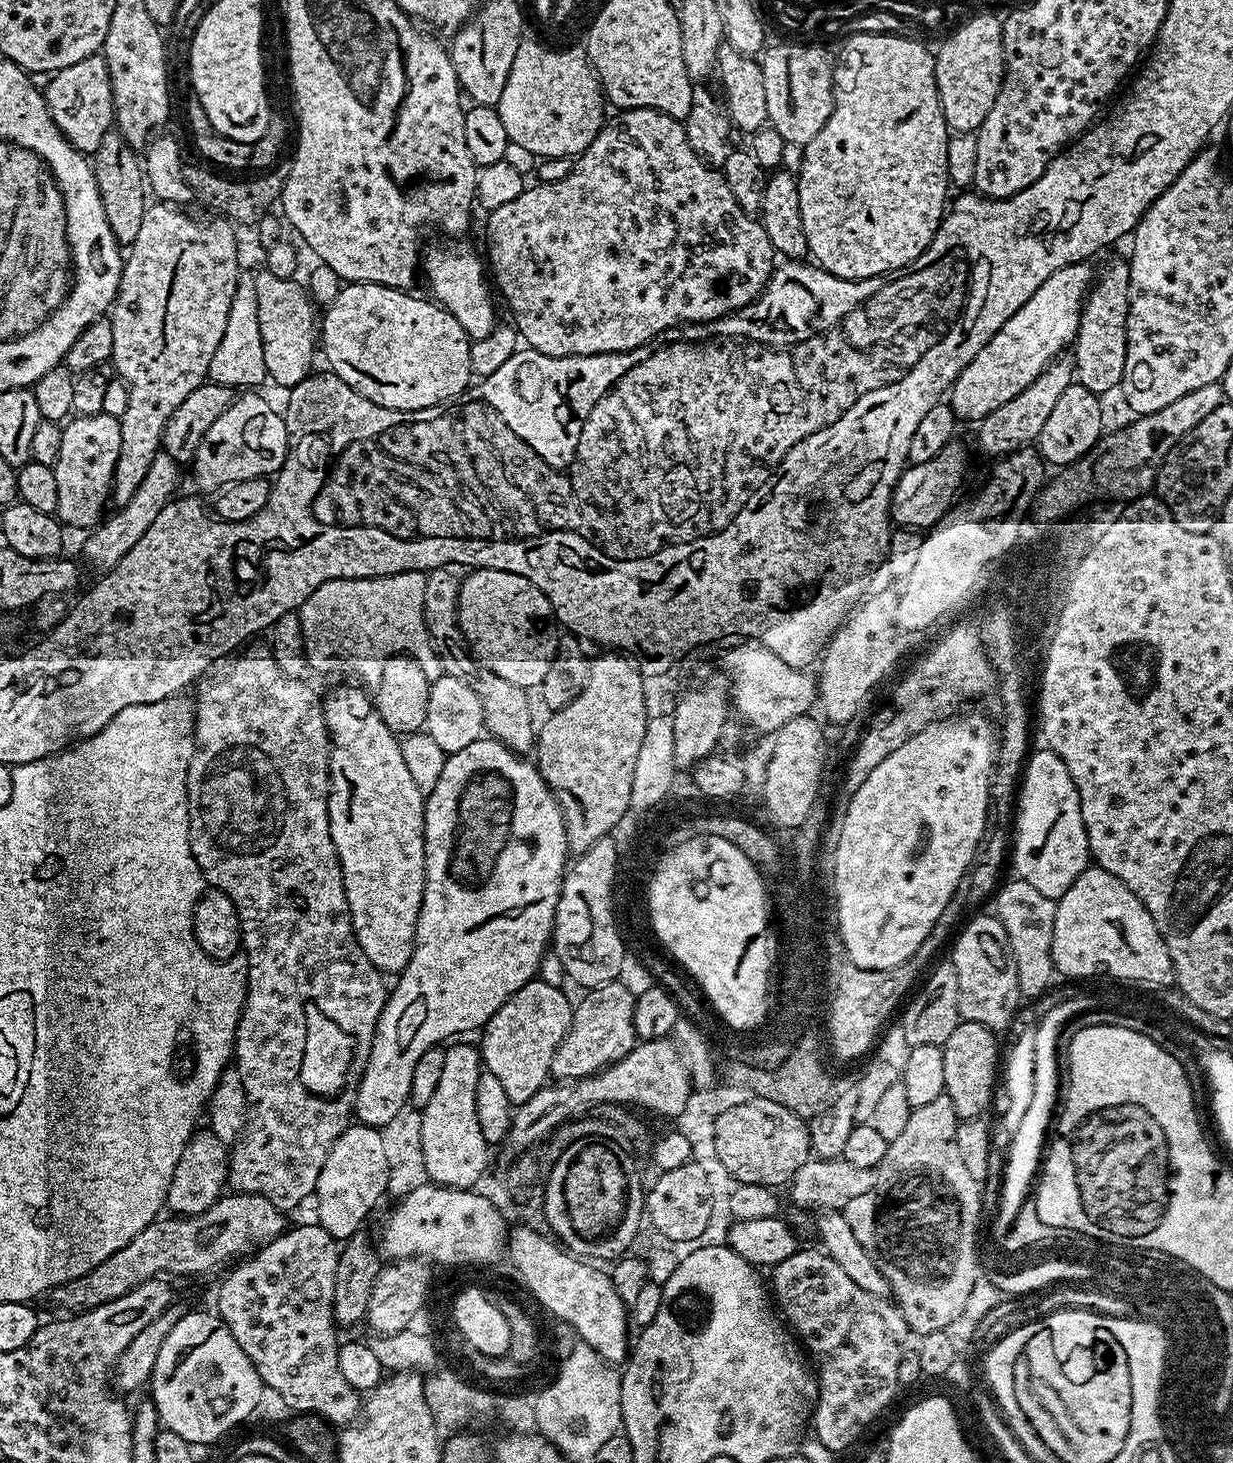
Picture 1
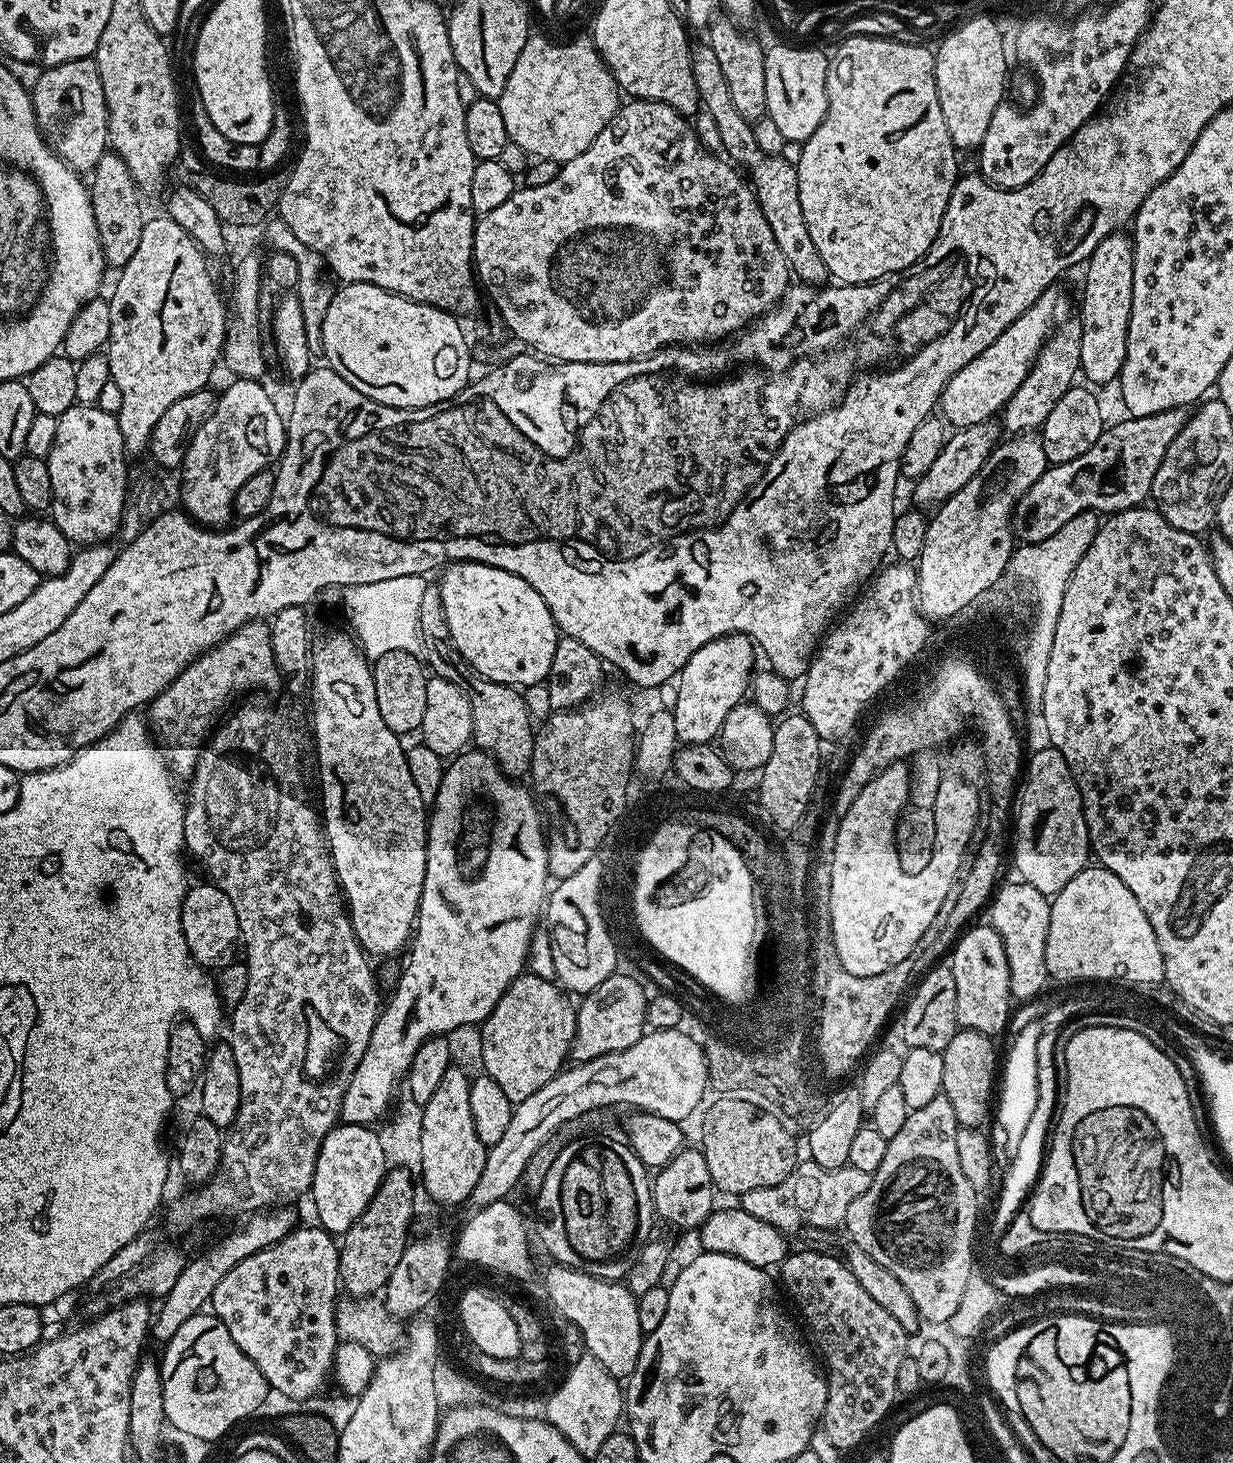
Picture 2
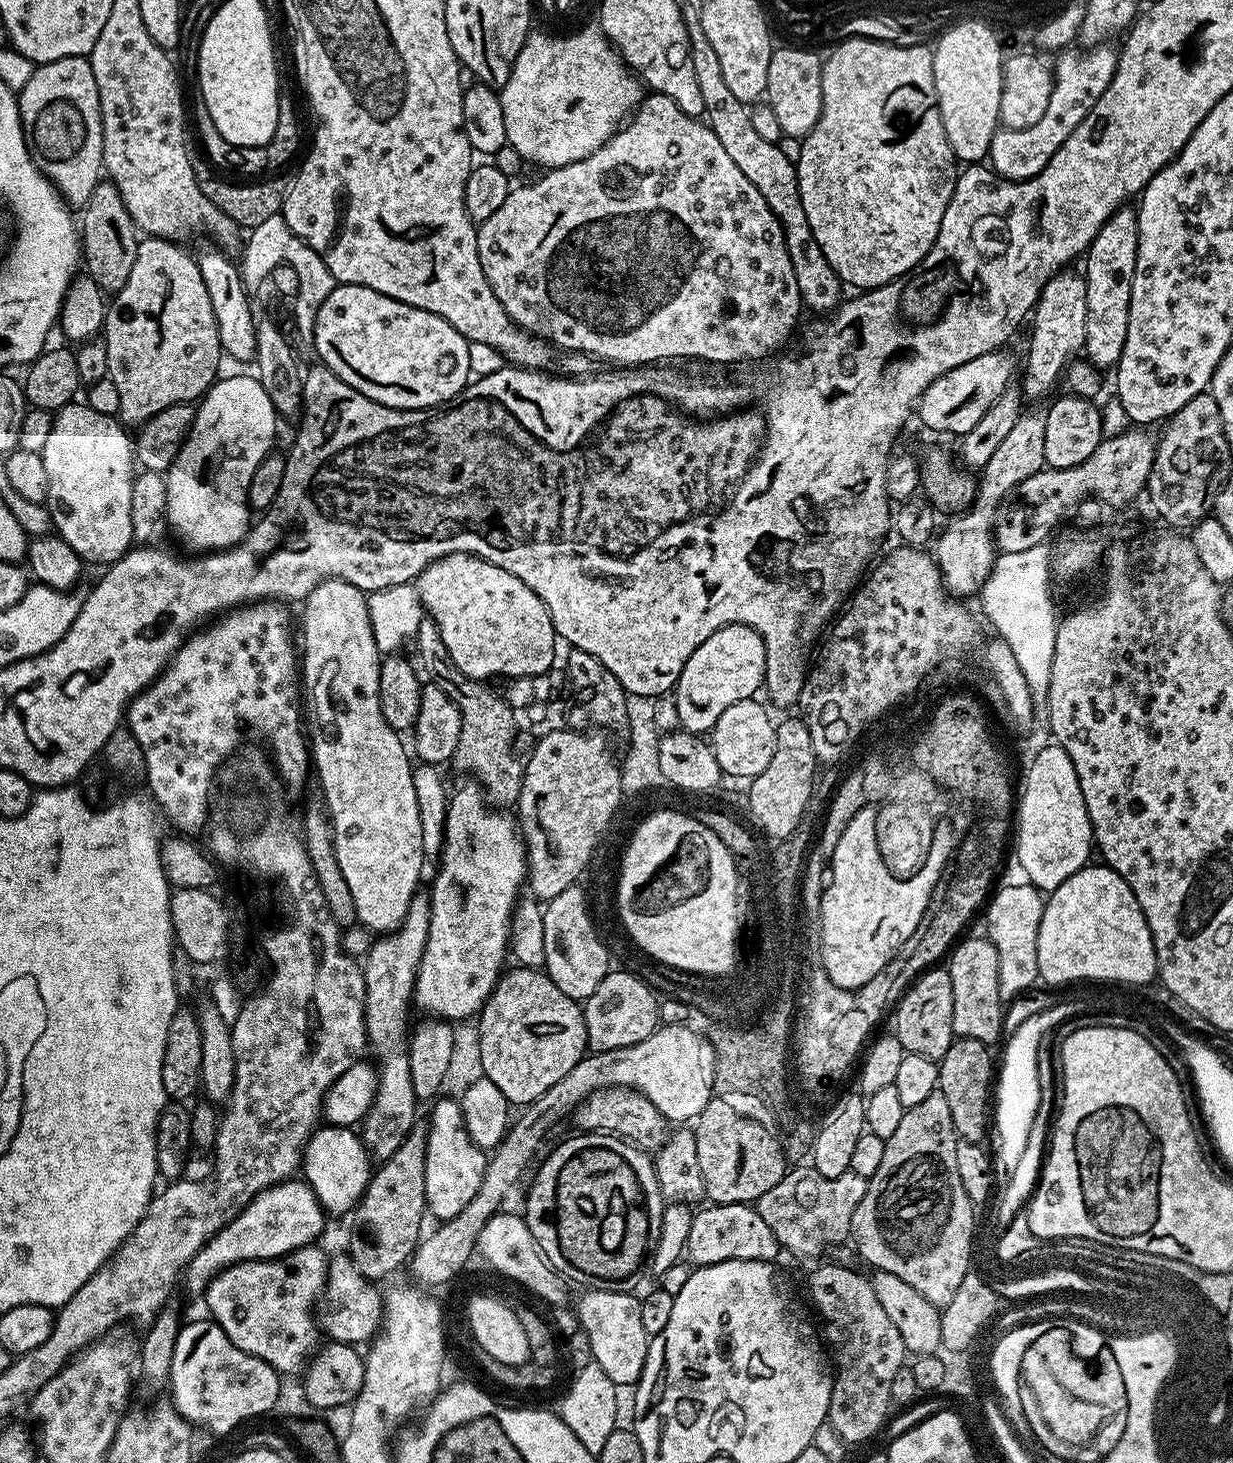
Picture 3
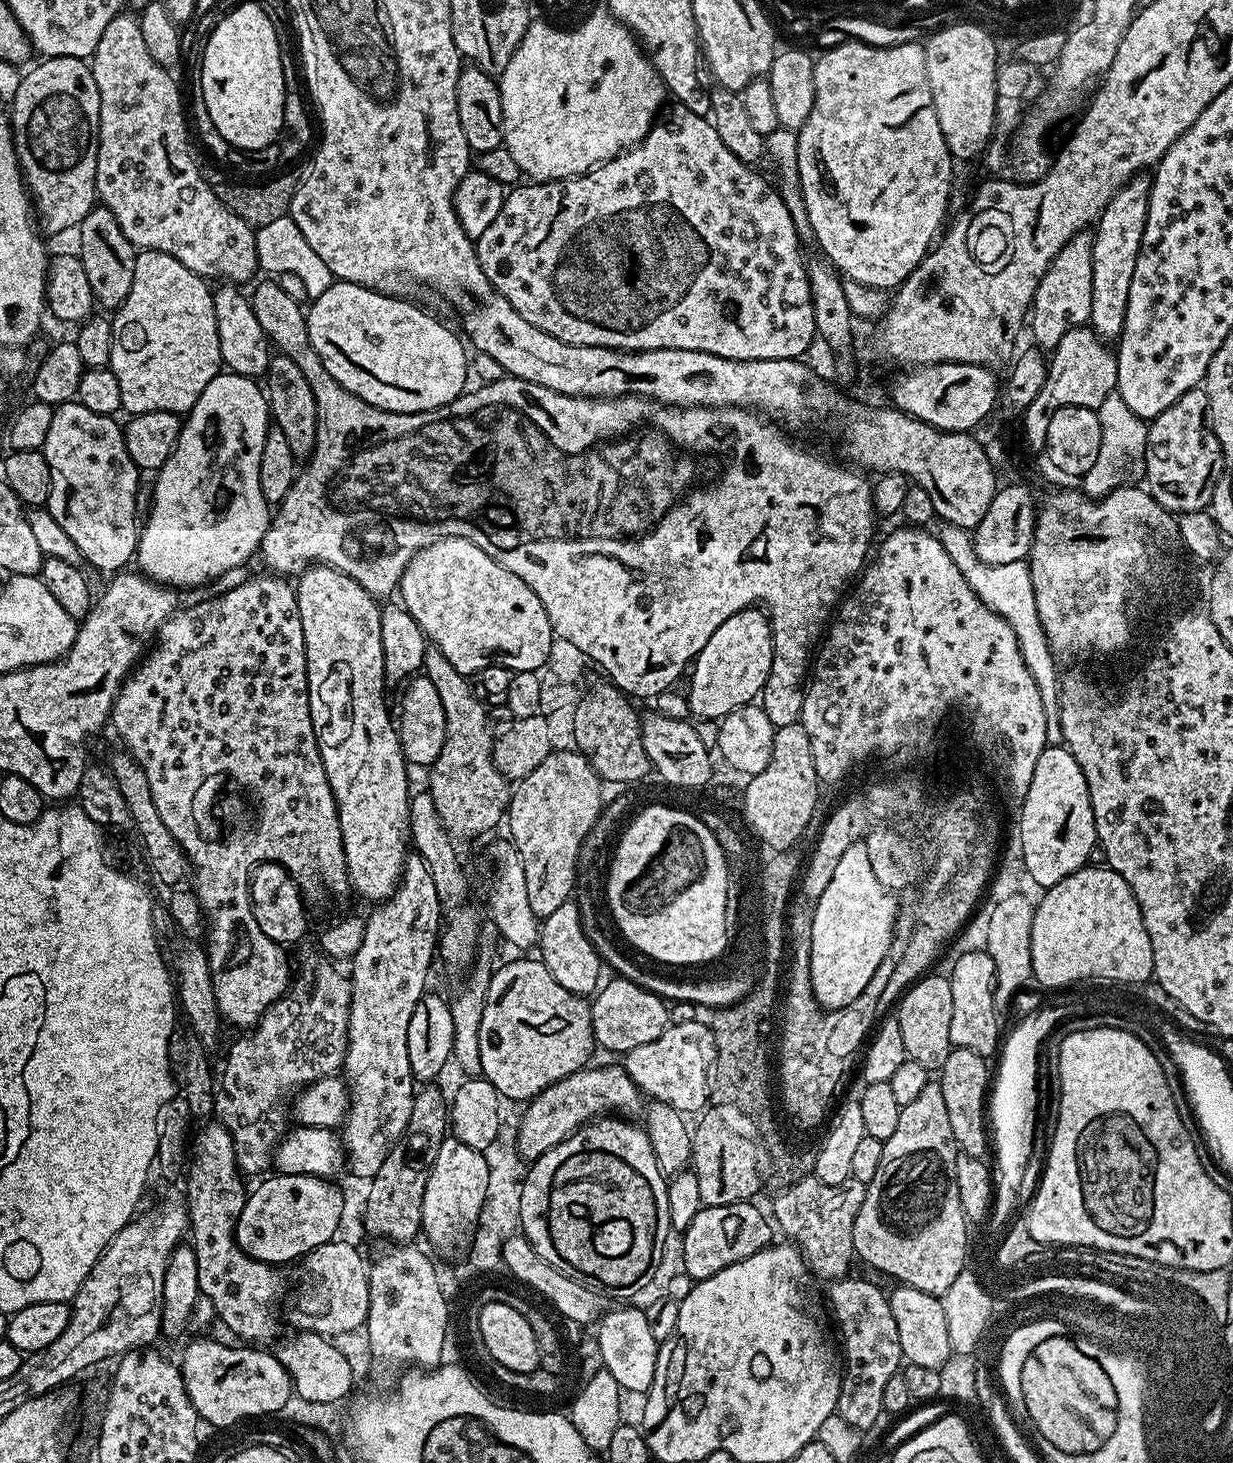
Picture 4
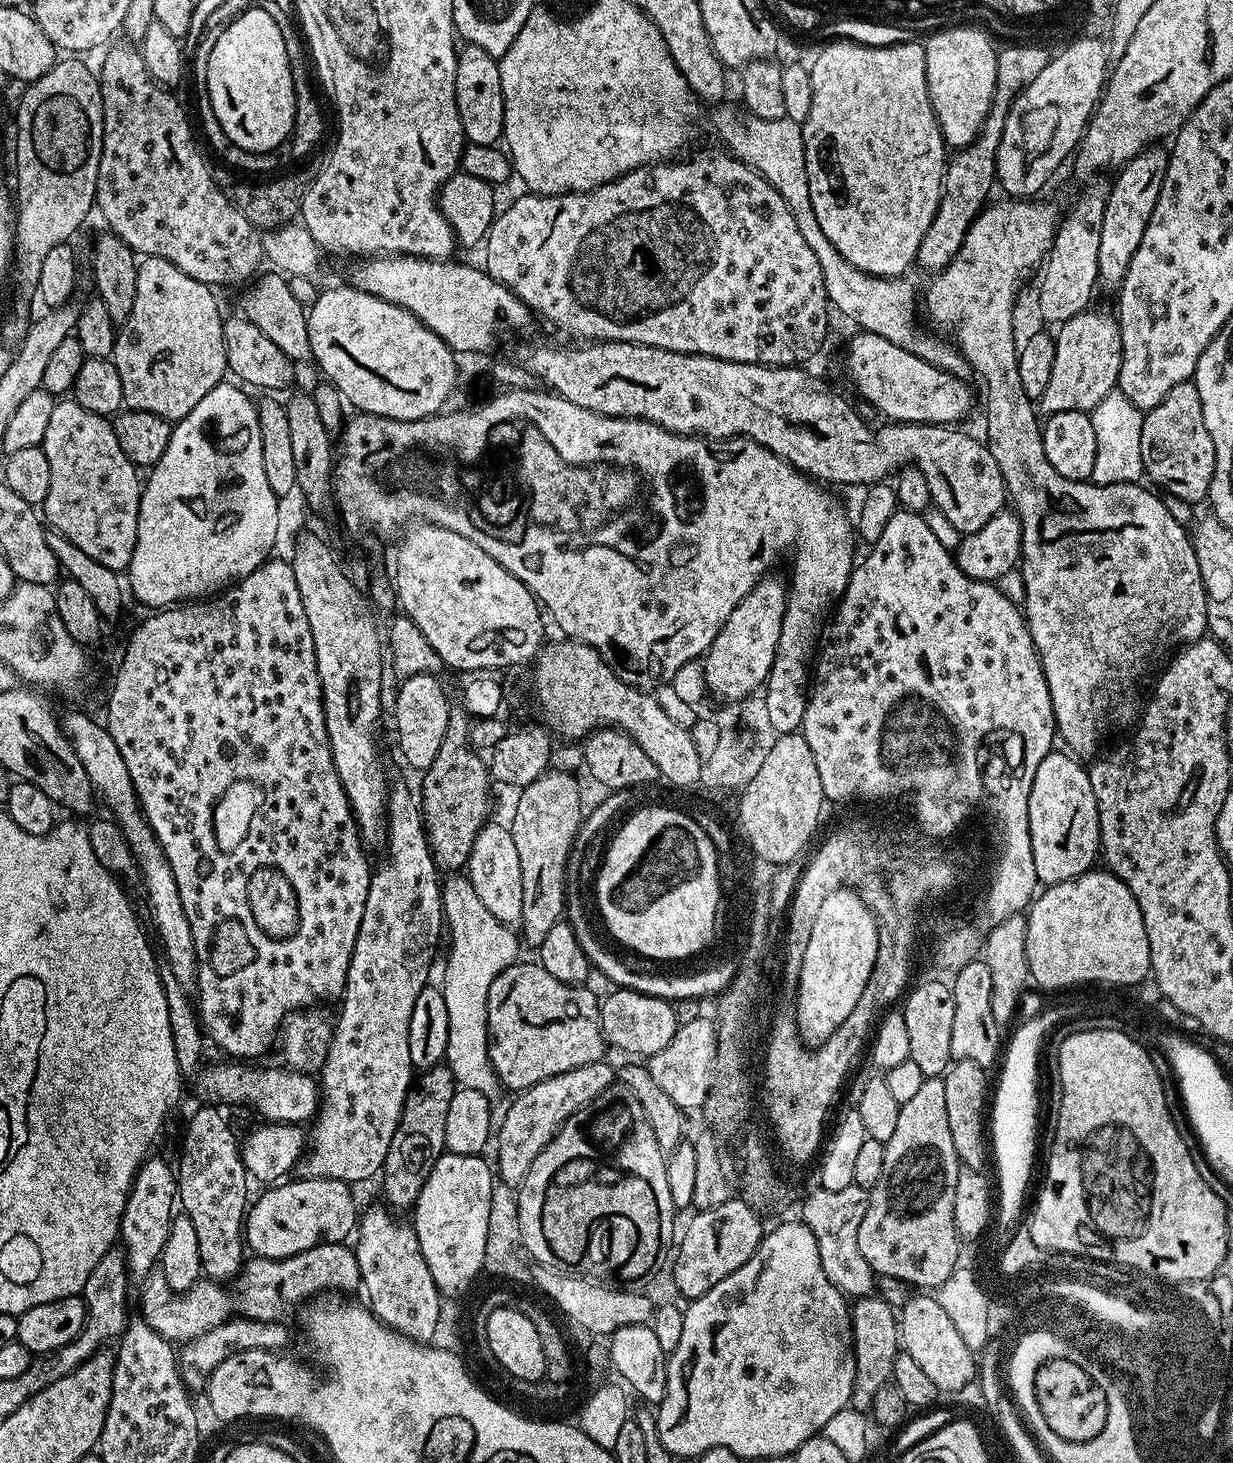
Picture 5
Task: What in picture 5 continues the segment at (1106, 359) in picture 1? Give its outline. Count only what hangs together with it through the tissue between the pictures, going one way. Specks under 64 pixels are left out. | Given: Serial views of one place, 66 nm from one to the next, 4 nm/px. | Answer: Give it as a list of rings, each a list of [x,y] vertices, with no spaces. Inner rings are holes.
[[[1164,146],[1144,148],[1135,158],[1123,165],[1115,173],[1112,189],[1106,198],[1106,214],[1102,214],[1102,238],[1098,241],[1096,282],[1101,289],[1109,288],[1112,294],[1119,293],[1124,284],[1130,258],[1134,258],[1134,250],[1138,250],[1138,242],[1142,242],[1142,234],[1146,234],[1150,214],[1154,214],[1154,206],[1162,190],[1169,149],[1160,147]]]

